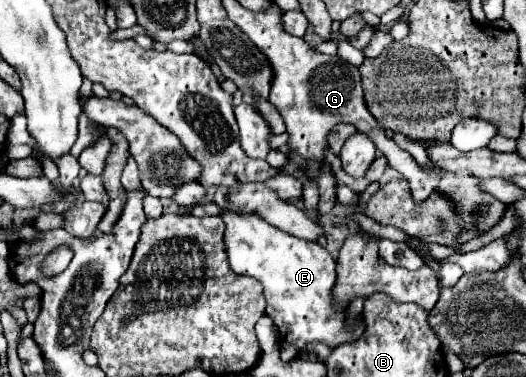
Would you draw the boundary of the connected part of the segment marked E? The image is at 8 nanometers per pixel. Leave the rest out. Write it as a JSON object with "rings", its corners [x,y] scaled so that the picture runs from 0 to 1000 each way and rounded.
{"rings":[[[418,552],[418,578],[430,599],[426,647],[437,711],[449,727],[479,732],[498,748],[510,806],[506,833],[529,865],[536,902],[563,902],[567,923],[597,902],[620,907],[624,918],[643,918],[662,902],[673,907],[688,886],[692,859],[662,881],[654,870],[658,828],[639,828],[631,817],[627,769],[639,743],[639,695],[616,653],[529,610],[487,562]]]}

